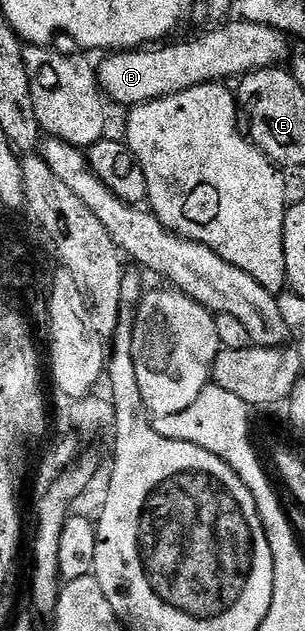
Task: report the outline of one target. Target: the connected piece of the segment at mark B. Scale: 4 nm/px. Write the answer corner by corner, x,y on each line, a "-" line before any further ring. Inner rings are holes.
234,20
223,23
228,25
220,29
211,29
200,37
191,37
176,45
163,43
158,47
115,51
104,56
107,58
97,65
99,89
117,104
134,107
144,105
146,101
189,91
189,87
223,83
228,80
226,77
242,79
255,69
270,69
284,64
288,34
261,23

